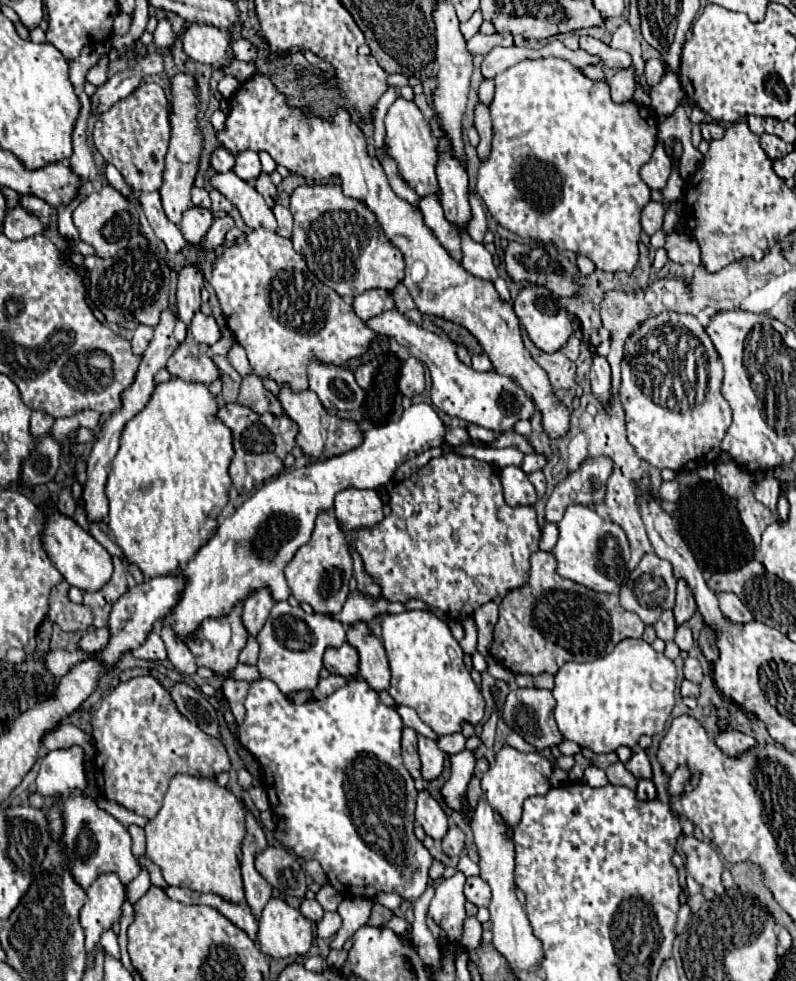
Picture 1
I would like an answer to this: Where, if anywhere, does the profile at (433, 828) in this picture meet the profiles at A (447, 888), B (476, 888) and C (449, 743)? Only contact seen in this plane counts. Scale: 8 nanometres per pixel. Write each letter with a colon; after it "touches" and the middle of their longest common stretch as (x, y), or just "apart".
A: apart
B: apart
C: apart

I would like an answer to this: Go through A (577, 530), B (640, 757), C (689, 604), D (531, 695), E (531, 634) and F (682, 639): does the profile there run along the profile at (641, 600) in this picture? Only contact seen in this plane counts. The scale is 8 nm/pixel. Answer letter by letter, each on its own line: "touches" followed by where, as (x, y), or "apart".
A: touches (622, 582)
B: apart
C: touches (674, 594)
D: apart
E: touches (629, 611)
F: apart

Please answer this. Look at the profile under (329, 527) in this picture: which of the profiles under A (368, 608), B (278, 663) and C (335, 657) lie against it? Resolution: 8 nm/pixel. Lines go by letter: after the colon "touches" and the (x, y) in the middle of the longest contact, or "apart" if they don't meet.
A: touches (343, 604)
B: touches (324, 612)
C: apart

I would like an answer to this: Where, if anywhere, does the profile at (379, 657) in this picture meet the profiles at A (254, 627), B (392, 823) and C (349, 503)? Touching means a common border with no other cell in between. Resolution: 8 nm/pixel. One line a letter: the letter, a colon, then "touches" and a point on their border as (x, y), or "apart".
A: apart
B: touches (368, 685)
C: apart

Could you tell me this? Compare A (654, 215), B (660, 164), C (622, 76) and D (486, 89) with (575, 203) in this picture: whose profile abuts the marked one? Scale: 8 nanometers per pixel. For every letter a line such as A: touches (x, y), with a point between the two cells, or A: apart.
A: touches (640, 216)
B: touches (643, 165)
C: touches (611, 96)
D: touches (494, 91)

